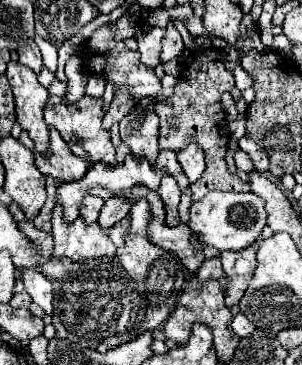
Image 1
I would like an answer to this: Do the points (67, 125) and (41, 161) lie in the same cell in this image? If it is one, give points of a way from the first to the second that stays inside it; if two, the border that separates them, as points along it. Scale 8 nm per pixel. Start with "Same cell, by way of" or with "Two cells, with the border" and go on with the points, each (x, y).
Two cells, with the border (49, 128), (56, 128), (57, 132), (60, 132), (65, 144), (68, 144), (70, 151), (74, 155), (91, 161), (93, 164)

